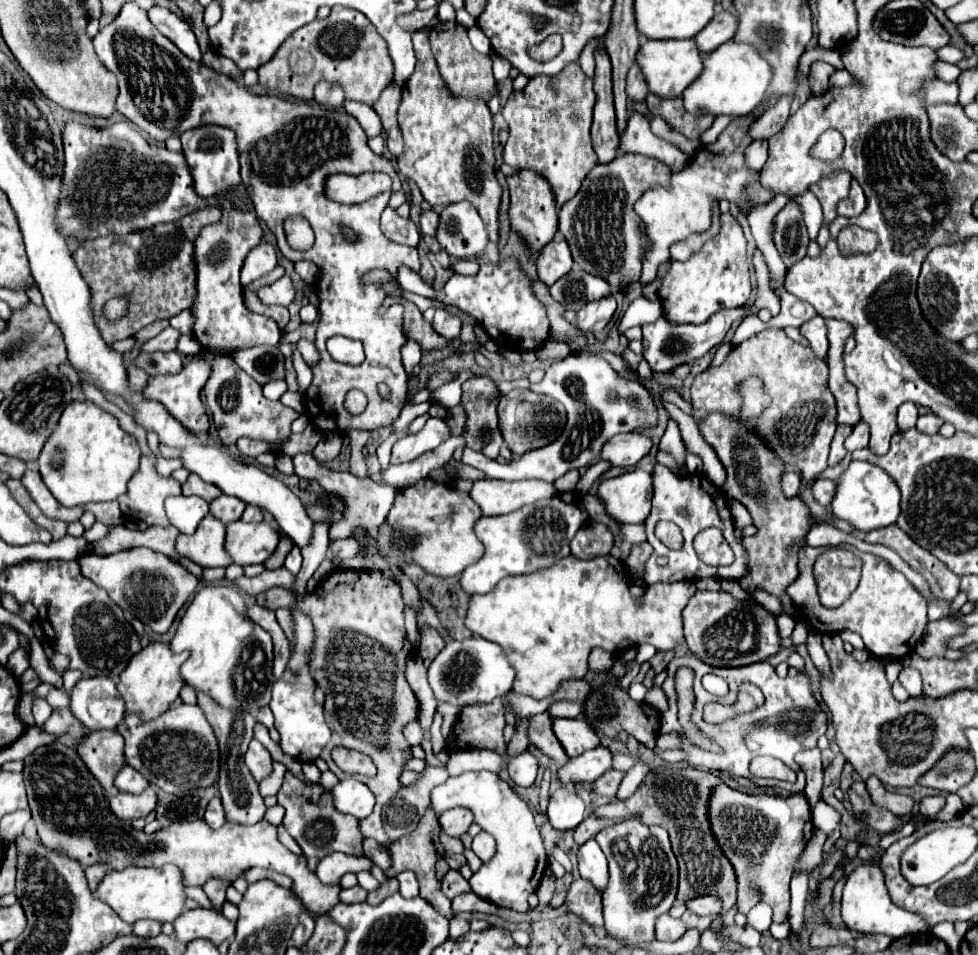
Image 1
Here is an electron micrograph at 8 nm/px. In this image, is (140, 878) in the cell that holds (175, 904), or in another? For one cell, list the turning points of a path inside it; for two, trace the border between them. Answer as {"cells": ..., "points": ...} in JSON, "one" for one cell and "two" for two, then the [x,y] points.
{"cells":"one","points":[[159,888]]}

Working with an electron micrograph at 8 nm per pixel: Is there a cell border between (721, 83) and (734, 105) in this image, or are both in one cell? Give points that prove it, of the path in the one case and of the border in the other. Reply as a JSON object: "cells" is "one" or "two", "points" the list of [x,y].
{"cells":"one","points":[[732,94]]}

